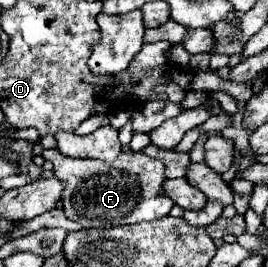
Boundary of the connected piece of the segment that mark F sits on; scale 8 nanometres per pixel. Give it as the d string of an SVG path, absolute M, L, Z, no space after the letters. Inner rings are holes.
M45 149L41 157L53 163L53 175L65 183L61 193L65 217L81 223L85 229L155 221L169 215L173 207L173 201L161 189L163 163L145 153L123 151L113 163L101 163L97 159L69 159L57 149Z

